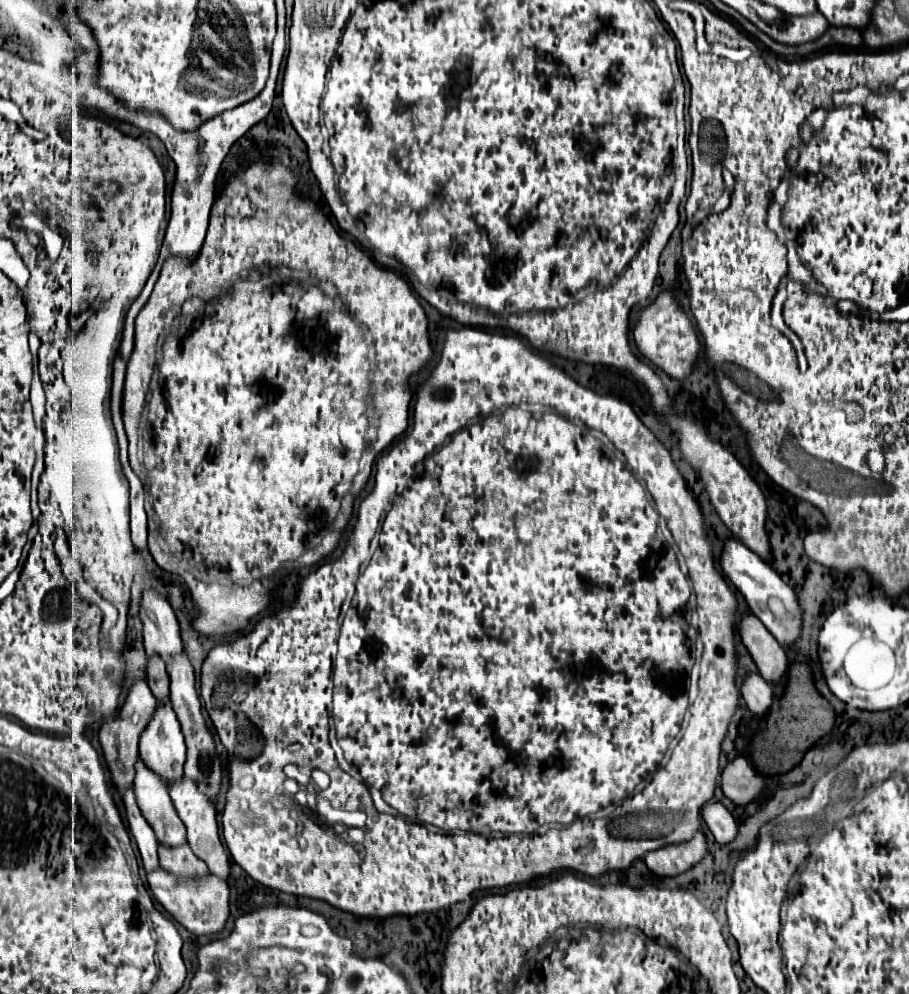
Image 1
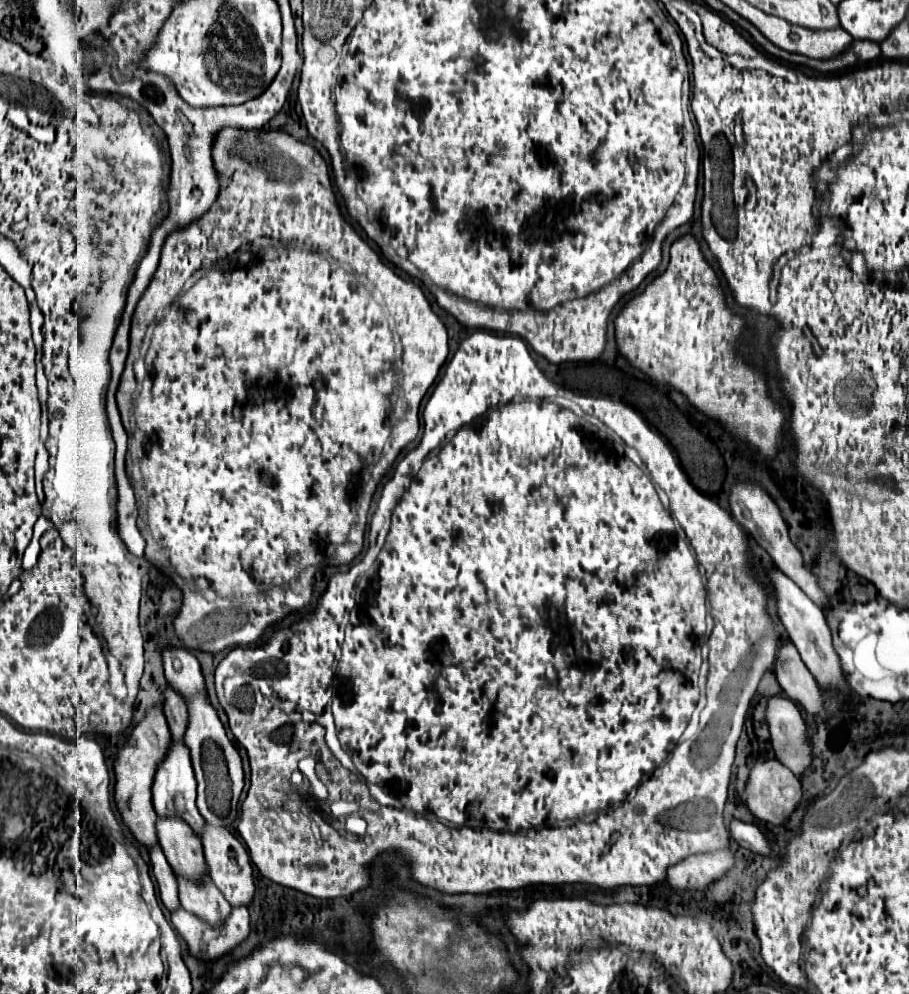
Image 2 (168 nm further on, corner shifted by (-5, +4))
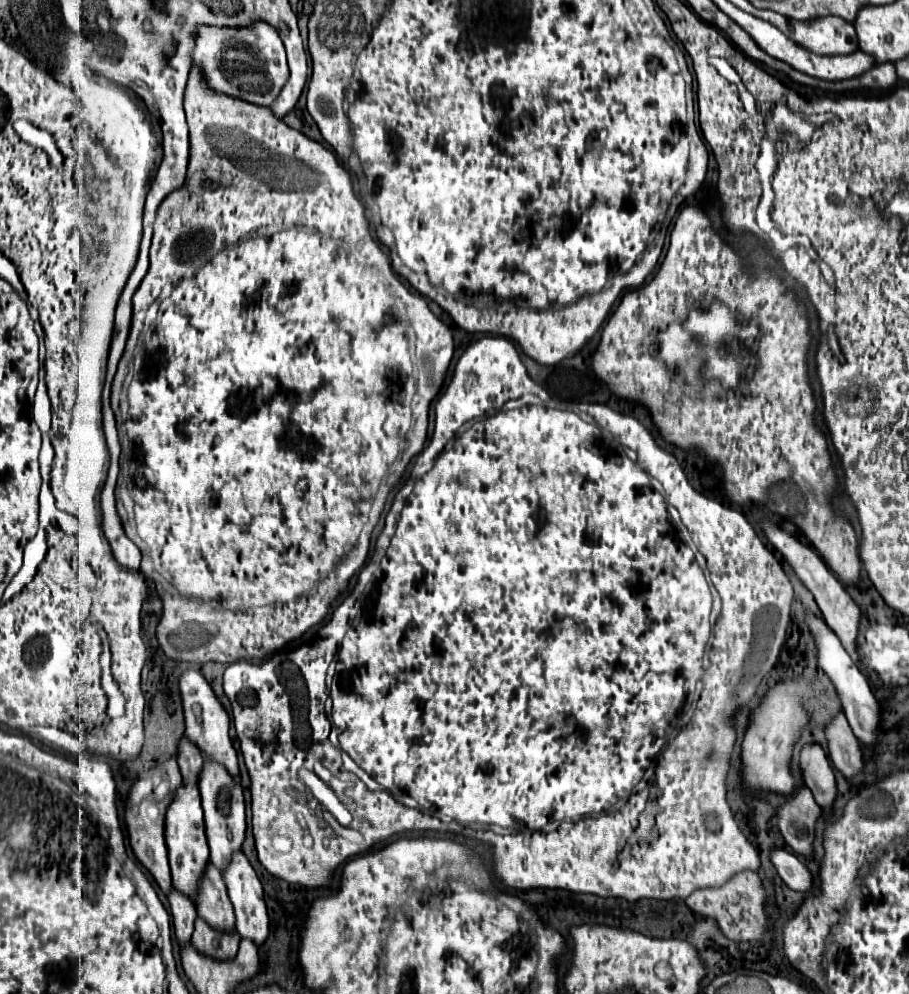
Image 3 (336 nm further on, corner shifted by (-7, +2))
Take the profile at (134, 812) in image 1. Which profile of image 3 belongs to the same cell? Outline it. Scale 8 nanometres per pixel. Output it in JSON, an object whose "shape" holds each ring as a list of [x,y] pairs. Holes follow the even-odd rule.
{"shape":[[[176,889],[170,891],[168,895],[170,901],[170,911],[172,911],[172,923],[174,923],[174,933],[176,939],[182,947],[182,943],[190,943],[192,933],[194,933],[194,919],[198,917],[194,905],[190,899],[186,899],[182,893],[178,895]]]}

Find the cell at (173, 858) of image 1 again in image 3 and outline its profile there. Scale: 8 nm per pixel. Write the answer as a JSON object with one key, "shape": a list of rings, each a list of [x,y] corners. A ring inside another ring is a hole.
{"shape":[[[196,919],[196,929],[192,935],[194,947],[210,959],[232,959],[238,953],[240,935],[238,933],[220,933],[212,929],[204,919]]]}

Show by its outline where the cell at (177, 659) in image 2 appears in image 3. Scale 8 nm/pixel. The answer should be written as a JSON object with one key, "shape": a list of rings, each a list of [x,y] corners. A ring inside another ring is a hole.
{"shape":[[[186,671],[180,677],[180,693],[182,693],[182,703],[184,703],[184,717],[186,717],[186,735],[188,739],[204,753],[210,755],[210,759],[218,759],[234,775],[234,779],[240,779],[238,773],[238,759],[236,751],[232,747],[232,741],[228,737],[228,715],[222,709],[220,701],[216,699],[212,687],[206,683],[206,679],[198,671]]]}

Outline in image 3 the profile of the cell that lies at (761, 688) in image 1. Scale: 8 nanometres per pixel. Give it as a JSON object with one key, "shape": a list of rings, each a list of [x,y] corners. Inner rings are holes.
{"shape":[[[814,743],[804,745],[800,751],[800,767],[804,773],[806,787],[812,791],[816,803],[820,807],[832,807],[838,795],[838,787],[836,787],[834,769],[822,747]]]}

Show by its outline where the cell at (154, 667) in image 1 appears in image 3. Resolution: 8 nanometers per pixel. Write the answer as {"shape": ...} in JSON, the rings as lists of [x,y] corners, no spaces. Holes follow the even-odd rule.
{"shape":[[[186,737],[180,743],[178,765],[180,765],[180,773],[184,777],[184,783],[198,783],[198,775],[202,773],[202,753]]]}

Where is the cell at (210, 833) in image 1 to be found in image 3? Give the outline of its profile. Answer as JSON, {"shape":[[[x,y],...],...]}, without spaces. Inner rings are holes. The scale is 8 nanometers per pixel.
{"shape":[[[242,851],[234,853],[234,857],[230,859],[230,865],[224,871],[224,881],[226,881],[228,895],[230,895],[230,901],[234,905],[234,911],[236,911],[236,929],[238,929],[240,937],[252,939],[252,943],[262,945],[270,935],[270,919],[268,919],[266,903],[264,903],[262,883],[260,883],[256,871],[252,869],[252,865],[248,863],[248,859],[244,857]]]}

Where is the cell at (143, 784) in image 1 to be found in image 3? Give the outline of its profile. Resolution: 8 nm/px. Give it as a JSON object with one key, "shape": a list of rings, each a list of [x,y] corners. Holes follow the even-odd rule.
{"shape":[[[212,863],[208,865],[208,869],[202,877],[196,907],[198,907],[198,917],[206,919],[206,923],[210,923],[214,929],[236,931],[234,909],[228,899],[228,891],[226,891],[224,879],[222,879],[222,873]]]}

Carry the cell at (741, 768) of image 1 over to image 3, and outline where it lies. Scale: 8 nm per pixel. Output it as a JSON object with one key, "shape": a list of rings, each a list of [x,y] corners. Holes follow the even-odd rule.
{"shape":[[[802,787],[790,797],[778,811],[778,829],[782,831],[786,843],[800,855],[814,853],[814,833],[816,821],[820,819],[822,809],[814,801],[808,787]]]}

